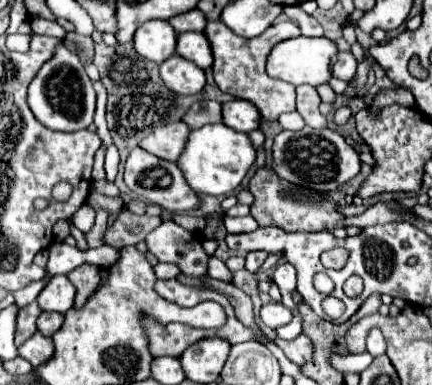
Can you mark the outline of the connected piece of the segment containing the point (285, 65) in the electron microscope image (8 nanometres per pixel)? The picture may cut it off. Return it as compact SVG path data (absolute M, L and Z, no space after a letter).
M295 37L295 39L287 39L281 41L279 45L273 47L273 51L267 57L267 73L273 79L281 79L287 81L291 85L323 85L329 83L329 79L333 77L331 67L335 63L337 57L333 57L333 41L327 37Z

